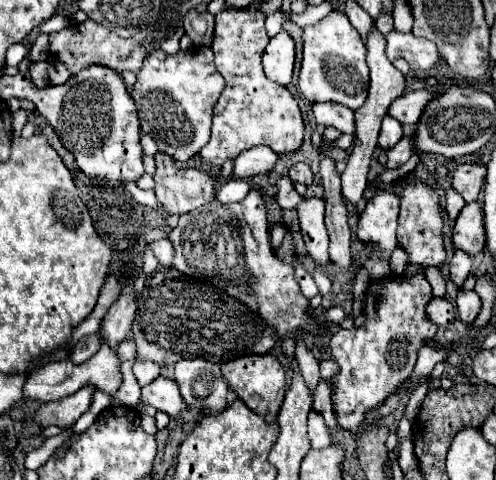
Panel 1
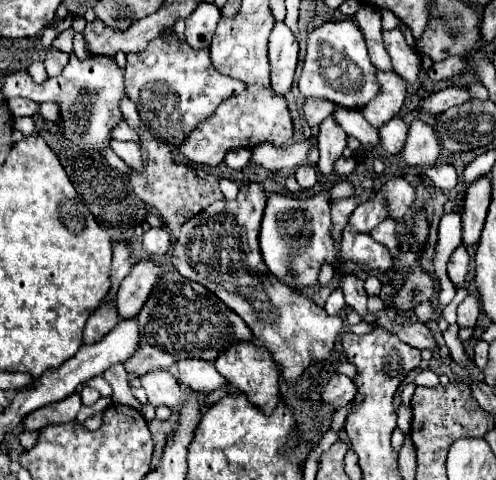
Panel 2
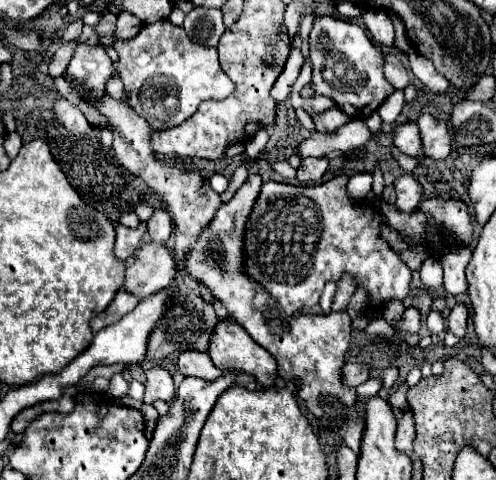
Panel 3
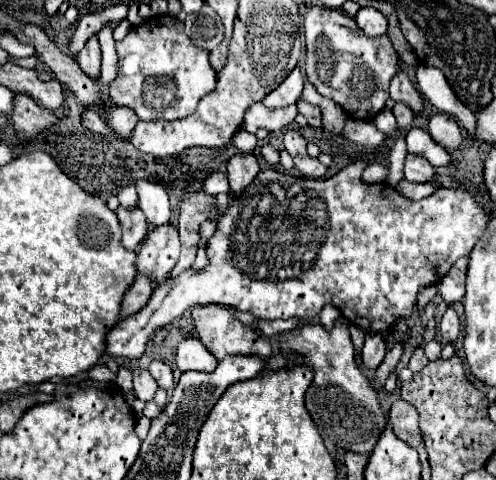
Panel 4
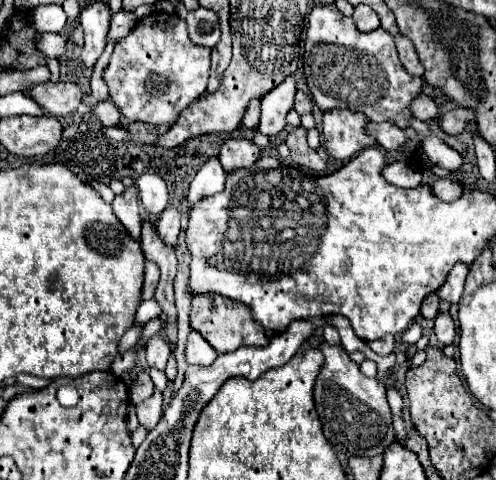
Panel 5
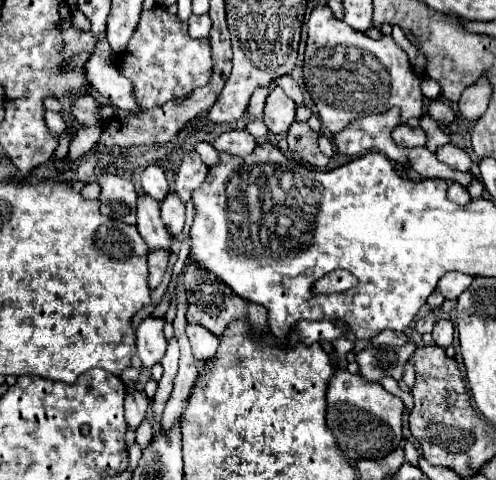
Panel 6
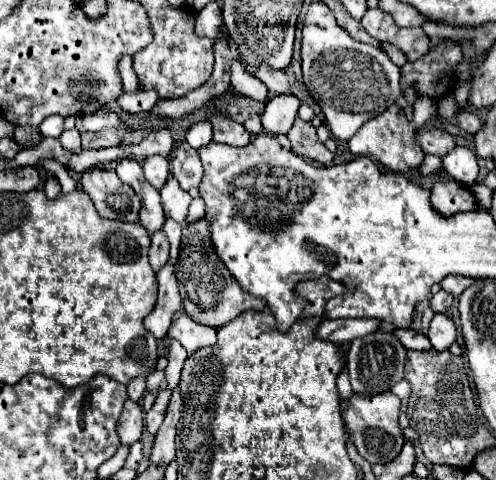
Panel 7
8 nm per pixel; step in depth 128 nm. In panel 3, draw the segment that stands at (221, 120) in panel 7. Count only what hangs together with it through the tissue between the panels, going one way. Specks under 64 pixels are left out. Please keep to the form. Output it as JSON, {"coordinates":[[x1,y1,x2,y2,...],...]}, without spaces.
{"coordinates":[[258,174,238,188,230,202,224,202,212,224,200,232,196,244,184,258,184,268,194,282,206,286,214,300,224,304,234,324,240,324,262,348,266,348,278,362,278,376,298,384,298,396,306,402,308,410,322,420,322,426,336,430,346,446,360,452,360,438,364,430,364,408,356,402,356,390,342,386,340,368,344,366,344,354,350,342,350,316,346,312,330,314,296,314,284,316,280,306,260,284,244,276,244,228,260,194,262,178]]}

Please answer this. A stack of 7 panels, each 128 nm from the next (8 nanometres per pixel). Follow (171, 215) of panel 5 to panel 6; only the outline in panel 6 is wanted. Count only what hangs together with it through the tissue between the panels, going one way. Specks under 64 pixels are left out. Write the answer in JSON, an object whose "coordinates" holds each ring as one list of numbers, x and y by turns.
{"coordinates":[[170,192,166,200,160,204,162,206,162,220,172,236,178,236,184,228,184,204,176,196,176,192]]}

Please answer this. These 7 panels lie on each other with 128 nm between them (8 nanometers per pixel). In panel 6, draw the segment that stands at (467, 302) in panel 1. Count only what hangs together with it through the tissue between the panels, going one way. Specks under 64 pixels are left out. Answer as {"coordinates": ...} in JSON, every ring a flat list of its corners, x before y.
{"coordinates":[[438,320,434,324,432,336,440,348,448,348,452,344,452,338,454,338,454,324,450,320]]}

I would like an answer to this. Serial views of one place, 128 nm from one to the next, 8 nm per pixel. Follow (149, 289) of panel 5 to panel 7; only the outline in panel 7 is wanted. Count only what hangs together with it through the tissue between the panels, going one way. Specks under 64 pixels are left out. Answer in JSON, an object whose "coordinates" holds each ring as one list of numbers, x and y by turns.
{"coordinates":[[154,232,152,234,152,244,150,244,150,266,154,272,158,272,162,268,164,262,168,262,168,250,170,250,170,244,164,236,164,232]]}

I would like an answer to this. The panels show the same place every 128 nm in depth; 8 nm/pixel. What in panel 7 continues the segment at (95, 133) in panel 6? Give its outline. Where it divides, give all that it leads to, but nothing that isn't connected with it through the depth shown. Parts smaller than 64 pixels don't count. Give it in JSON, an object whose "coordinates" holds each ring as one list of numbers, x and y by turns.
{"coordinates":[[76,128,65,129,59,140,62,142,62,146,64,146,66,150,70,150,70,152,80,152,80,150,82,150,82,144,80,144,80,130,76,130]]}

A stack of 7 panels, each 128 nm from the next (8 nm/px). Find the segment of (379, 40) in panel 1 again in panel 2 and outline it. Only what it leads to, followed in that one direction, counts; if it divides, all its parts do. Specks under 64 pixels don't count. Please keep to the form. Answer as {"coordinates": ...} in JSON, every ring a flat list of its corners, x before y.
{"coordinates":[[376,70,376,78,380,80,380,96,374,96,360,114,370,122,372,128,380,130,388,120,392,120,406,98,406,82,396,72,380,72]]}

